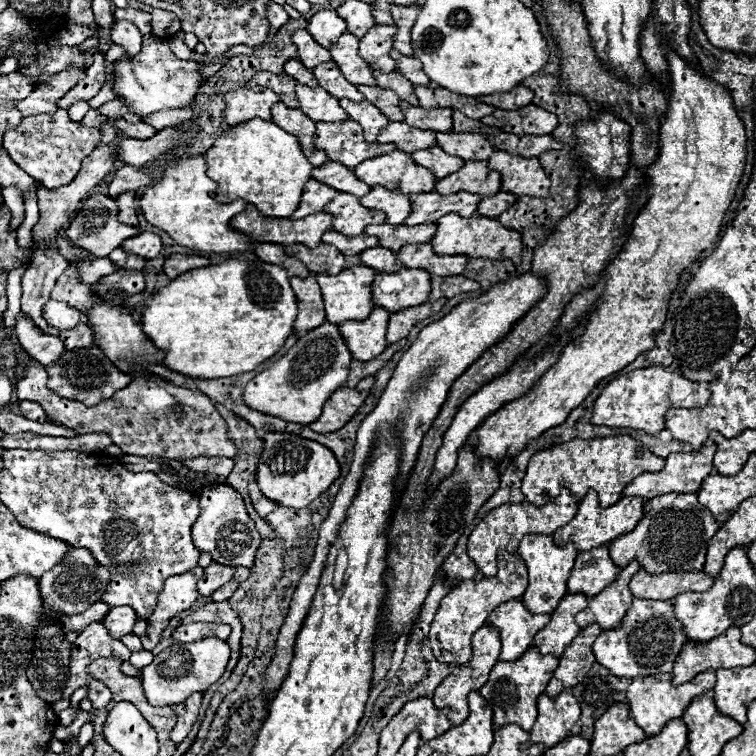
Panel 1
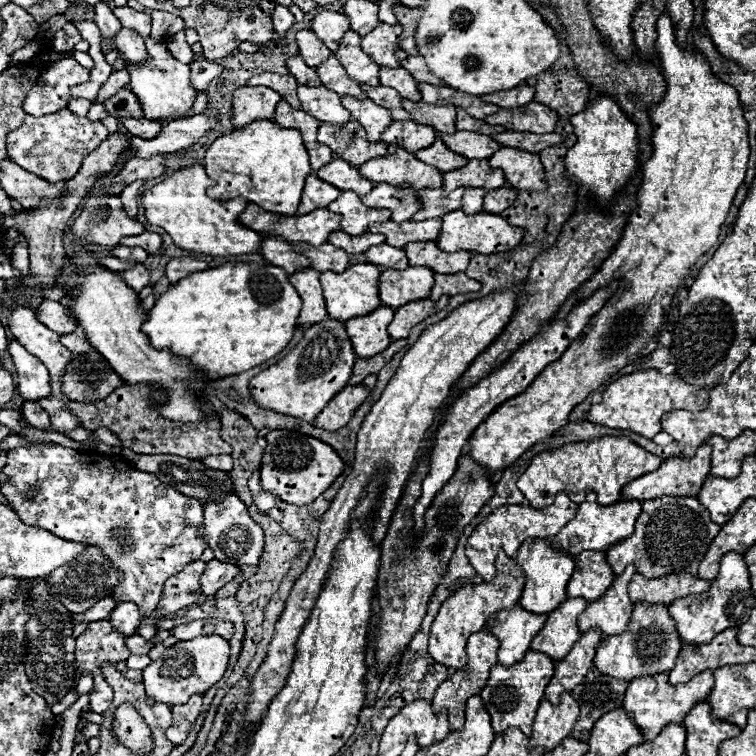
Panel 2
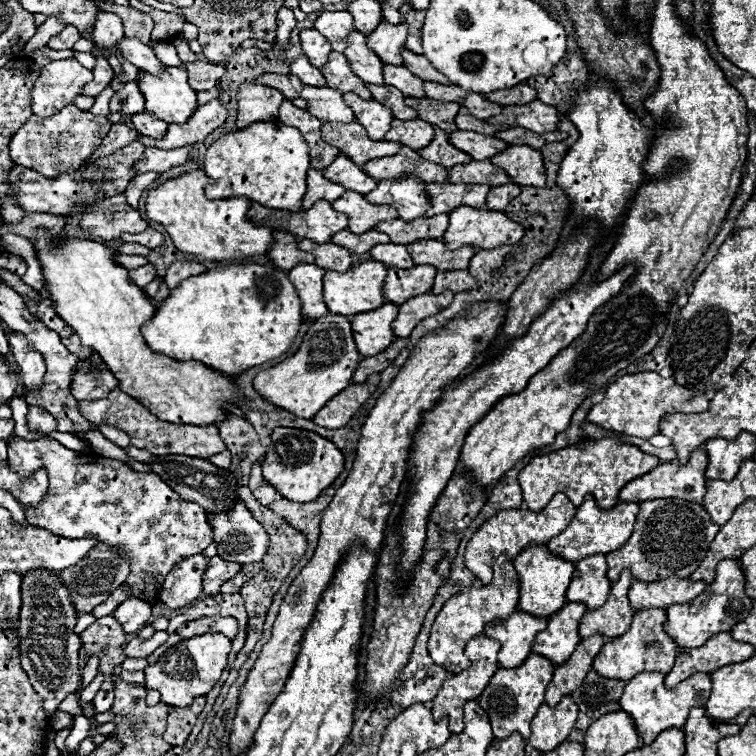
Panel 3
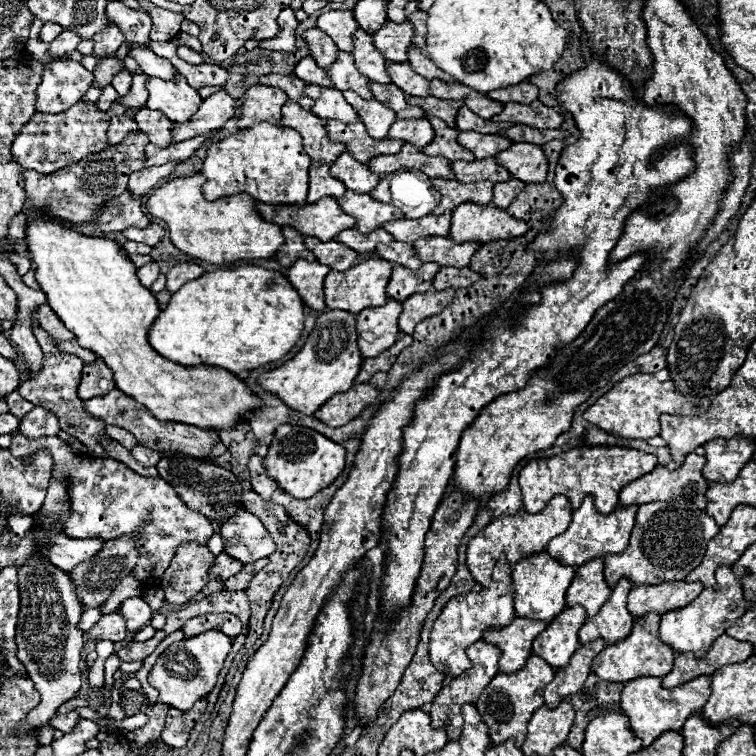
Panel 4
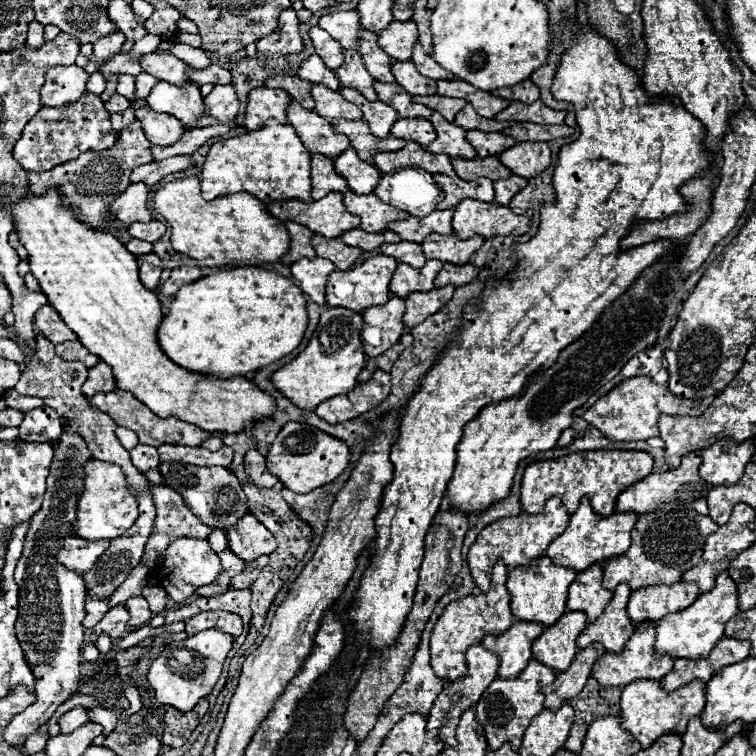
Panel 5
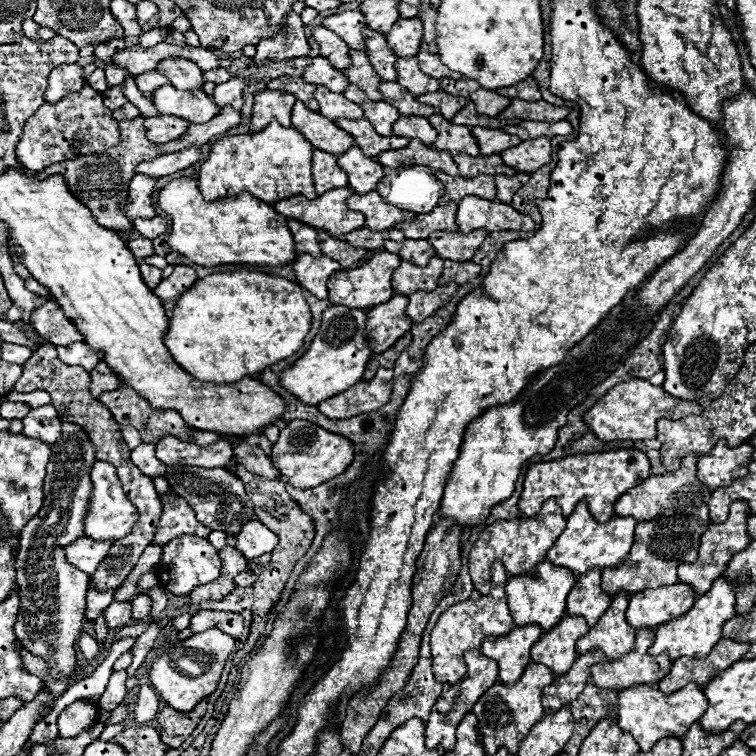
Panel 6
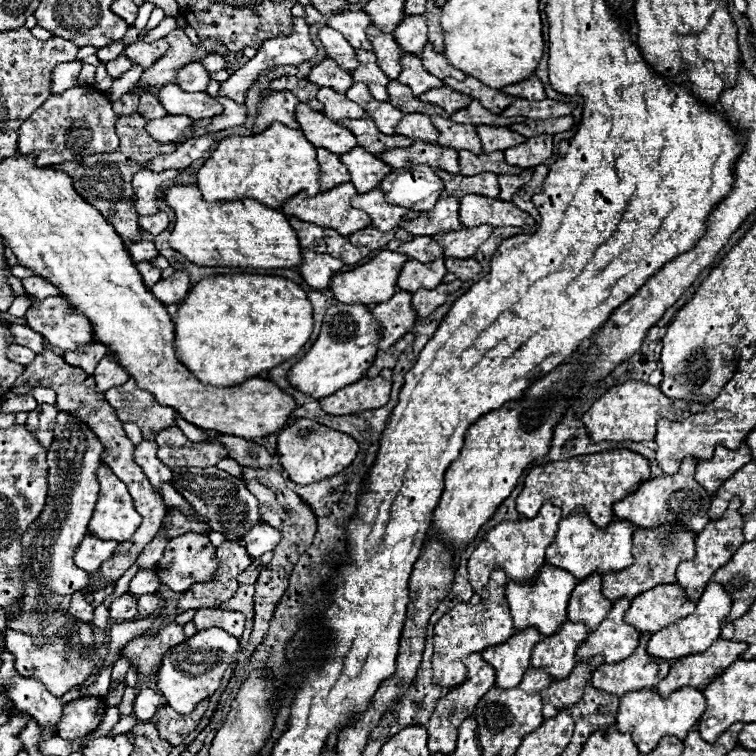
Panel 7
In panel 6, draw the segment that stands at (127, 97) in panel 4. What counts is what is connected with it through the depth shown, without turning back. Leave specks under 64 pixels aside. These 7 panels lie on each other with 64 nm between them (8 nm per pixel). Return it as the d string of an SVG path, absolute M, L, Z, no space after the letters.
M156 70L144 72L144 74L136 76L136 84L138 84L138 88L140 88L142 94L150 94L150 92L154 92L160 84L168 84L168 82L170 82L170 80L164 78L164 76L162 76L160 72L156 72Z

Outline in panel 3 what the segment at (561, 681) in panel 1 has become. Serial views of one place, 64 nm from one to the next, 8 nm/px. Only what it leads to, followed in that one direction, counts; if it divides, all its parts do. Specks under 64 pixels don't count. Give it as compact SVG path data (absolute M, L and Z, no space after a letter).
M600 634L582 638L572 656L564 664L556 666L552 682L546 688L546 702L550 706L556 706L562 696L572 694L582 684L588 670L592 668L592 660L600 652L600 646L604 646L604 636Z

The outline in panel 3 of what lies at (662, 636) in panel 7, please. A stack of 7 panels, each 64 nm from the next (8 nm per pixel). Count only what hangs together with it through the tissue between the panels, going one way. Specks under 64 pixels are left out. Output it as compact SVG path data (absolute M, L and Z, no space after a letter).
M726 558L716 568L716 580L708 584L708 588L700 596L696 596L696 600L672 604L672 608L666 610L666 632L676 640L678 646L698 648L704 646L712 636L730 632L740 620L746 620L752 604L754 600L746 596L746 578L742 572L742 564L734 558Z

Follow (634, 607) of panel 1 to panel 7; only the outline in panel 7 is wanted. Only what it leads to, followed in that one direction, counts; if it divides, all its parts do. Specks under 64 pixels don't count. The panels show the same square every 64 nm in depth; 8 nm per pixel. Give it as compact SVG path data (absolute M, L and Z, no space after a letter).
M650 632L640 634L638 648L616 664L602 664L592 672L592 686L608 694L622 696L624 692L634 692L642 688L656 688L658 682L670 672L670 664L662 658L652 658L646 652Z

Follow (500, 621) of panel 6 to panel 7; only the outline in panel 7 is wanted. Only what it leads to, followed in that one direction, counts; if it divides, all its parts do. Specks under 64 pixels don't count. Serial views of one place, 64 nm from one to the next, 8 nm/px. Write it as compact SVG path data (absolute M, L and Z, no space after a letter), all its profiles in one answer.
M496 568L490 576L490 596L486 600L480 600L478 604L462 602L454 608L450 608L434 626L434 684L442 688L454 688L456 684L466 680L466 666L462 664L464 656L472 652L482 652L486 646L502 644L508 640L508 636L514 634L514 624L510 616L510 608L506 604L506 574Z

